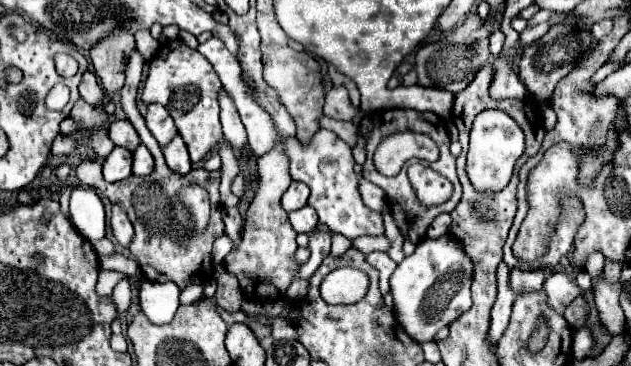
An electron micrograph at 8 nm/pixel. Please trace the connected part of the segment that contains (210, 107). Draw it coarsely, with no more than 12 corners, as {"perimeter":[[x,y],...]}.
{"perimeter":[[181,40],[151,58],[141,100],[173,116],[191,162],[221,140],[217,72]]}

